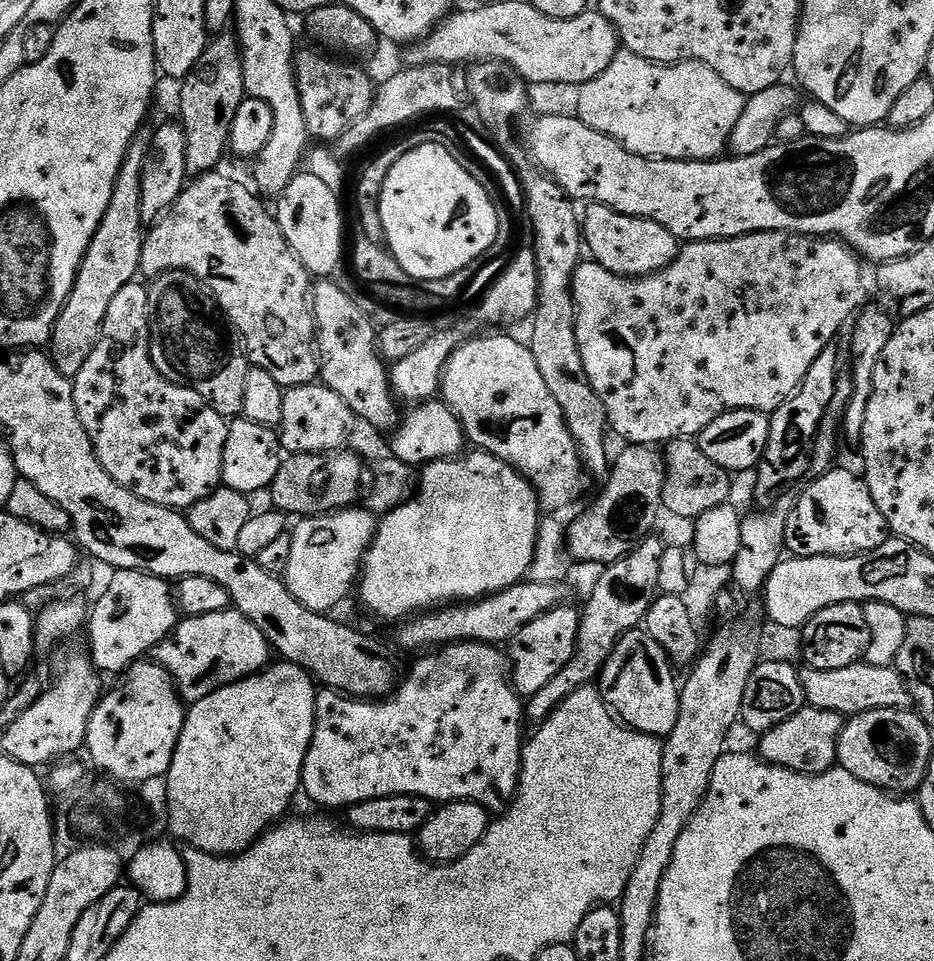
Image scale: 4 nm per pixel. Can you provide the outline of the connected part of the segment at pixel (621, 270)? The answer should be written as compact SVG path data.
M589 203L582 212L582 231L591 259L619 276L649 276L674 262L678 241L670 230L653 220L639 220L610 210L601 204Z

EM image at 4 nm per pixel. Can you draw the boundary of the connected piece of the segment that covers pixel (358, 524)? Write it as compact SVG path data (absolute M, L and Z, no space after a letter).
M352 506L347 510L337 510L322 516L310 516L299 521L300 524L291 529L292 546L290 548L290 566L286 566L283 581L288 585L290 594L302 602L310 610L321 614L331 613L348 596L348 591L355 589L358 577L362 572L364 556L372 545L372 537L376 534L377 517L364 506Z

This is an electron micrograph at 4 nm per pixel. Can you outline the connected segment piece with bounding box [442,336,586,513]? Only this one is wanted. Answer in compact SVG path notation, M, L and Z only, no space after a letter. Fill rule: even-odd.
M484 336L481 340L465 339L457 348L456 352L448 359L448 365L444 368L444 379L442 381L442 400L447 404L449 410L459 418L460 424L464 427L465 437L469 441L472 440L477 449L482 452L489 452L491 456L498 457L502 462L506 462L512 468L517 468L530 483L532 489L536 492L536 497L540 499L541 509L545 513L556 512L559 508L568 508L580 495L584 492L584 476L586 477L586 469L582 461L580 461L580 452L576 448L574 438L568 429L566 418L562 414L562 406L558 406L558 402L554 402L554 394L550 394L550 389L546 387L546 381L542 379L542 374L538 371L538 362L534 362L534 354L531 347L527 343L524 344L520 340L515 340L512 336Z

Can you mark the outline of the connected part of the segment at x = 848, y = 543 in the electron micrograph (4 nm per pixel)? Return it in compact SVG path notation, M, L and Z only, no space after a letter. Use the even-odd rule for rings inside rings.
M841 466L833 467L832 471L825 472L815 477L816 481L805 490L800 496L800 501L797 499L792 505L792 512L788 515L788 525L786 526L786 534L784 535L785 549L793 557L798 556L860 556L863 552L873 552L878 550L878 546L882 546L890 539L888 531L888 523L886 518L882 518L882 510L878 510L878 506L874 506L874 498L870 498L870 486L865 482L863 475L852 472L847 472Z

